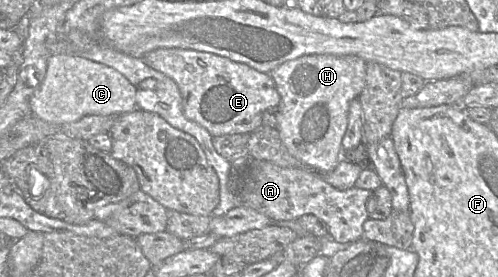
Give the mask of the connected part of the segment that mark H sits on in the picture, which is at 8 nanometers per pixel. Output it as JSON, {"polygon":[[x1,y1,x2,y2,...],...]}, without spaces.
{"polygon":[[305,55,284,62,269,73,281,97,277,127,280,139,288,152,304,167,326,174,342,160,342,139,348,125,350,103,359,97,365,87,366,66,367,62,356,55]]}

